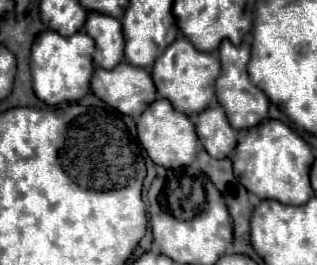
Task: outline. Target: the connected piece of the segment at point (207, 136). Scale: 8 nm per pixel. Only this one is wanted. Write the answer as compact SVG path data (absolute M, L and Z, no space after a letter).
M220 106L206 108L206 112L202 112L198 118L196 130L198 138L212 158L228 158L236 148L234 130L230 128Z

